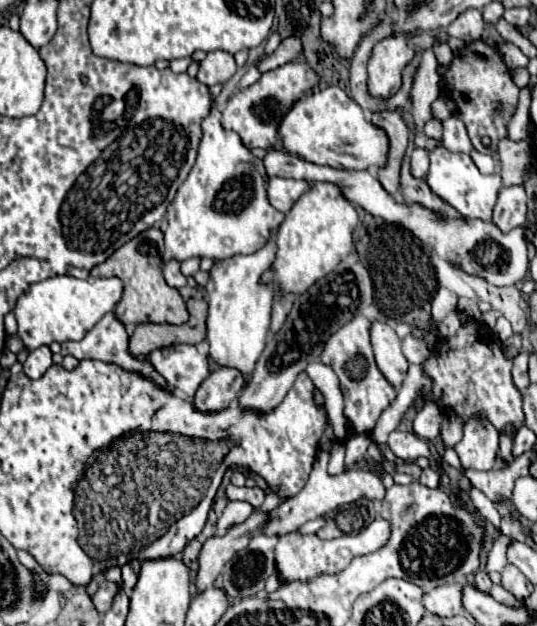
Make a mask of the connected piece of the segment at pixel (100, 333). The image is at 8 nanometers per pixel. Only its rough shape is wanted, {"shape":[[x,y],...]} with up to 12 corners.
{"shape":[[111,311],[61,355],[137,371],[167,389],[145,359],[127,351],[129,335]]}

